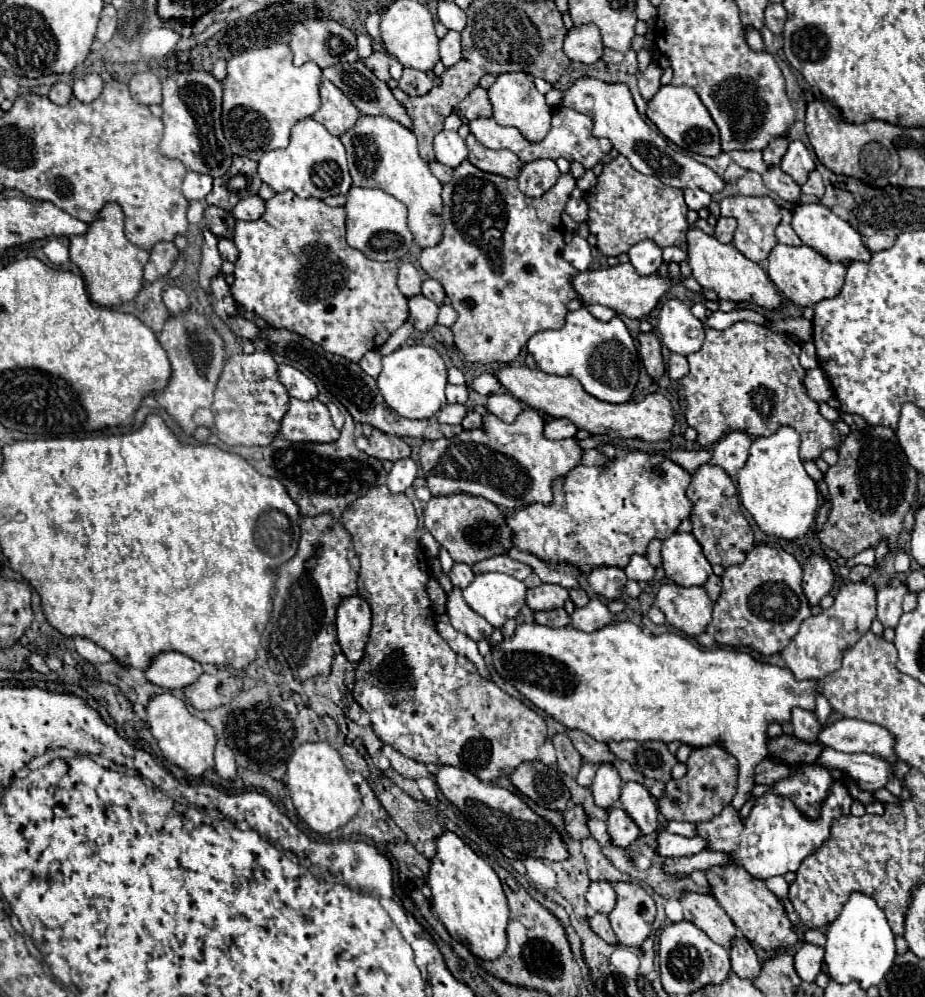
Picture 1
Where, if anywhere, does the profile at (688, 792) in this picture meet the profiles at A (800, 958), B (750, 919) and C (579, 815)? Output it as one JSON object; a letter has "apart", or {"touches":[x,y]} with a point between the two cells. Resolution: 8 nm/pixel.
{"A":"apart","B":"apart","C":"apart"}

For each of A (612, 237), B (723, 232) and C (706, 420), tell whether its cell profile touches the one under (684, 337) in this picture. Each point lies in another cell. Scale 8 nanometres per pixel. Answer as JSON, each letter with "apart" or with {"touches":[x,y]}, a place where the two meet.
{"A":"apart","B":"apart","C":{"touches":[702,343]}}

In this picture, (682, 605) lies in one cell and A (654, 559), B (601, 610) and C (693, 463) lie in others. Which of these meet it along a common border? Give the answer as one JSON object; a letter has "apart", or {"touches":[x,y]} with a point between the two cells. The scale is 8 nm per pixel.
{"A":"apart","B":"apart","C":"apart"}

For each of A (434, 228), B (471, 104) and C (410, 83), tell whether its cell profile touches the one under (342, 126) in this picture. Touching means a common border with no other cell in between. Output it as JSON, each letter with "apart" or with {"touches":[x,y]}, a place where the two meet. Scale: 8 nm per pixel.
{"A":{"touches":[352,126]},"B":"apart","C":"apart"}

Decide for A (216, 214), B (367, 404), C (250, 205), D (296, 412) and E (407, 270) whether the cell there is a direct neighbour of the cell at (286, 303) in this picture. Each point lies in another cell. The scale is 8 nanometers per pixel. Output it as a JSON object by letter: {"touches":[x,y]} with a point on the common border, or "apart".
{"A":{"touches":[233,229]},"B":{"touches":[314,343]},"C":{"touches":[254,219]},"D":"apart","E":{"touches":[396,282]}}

